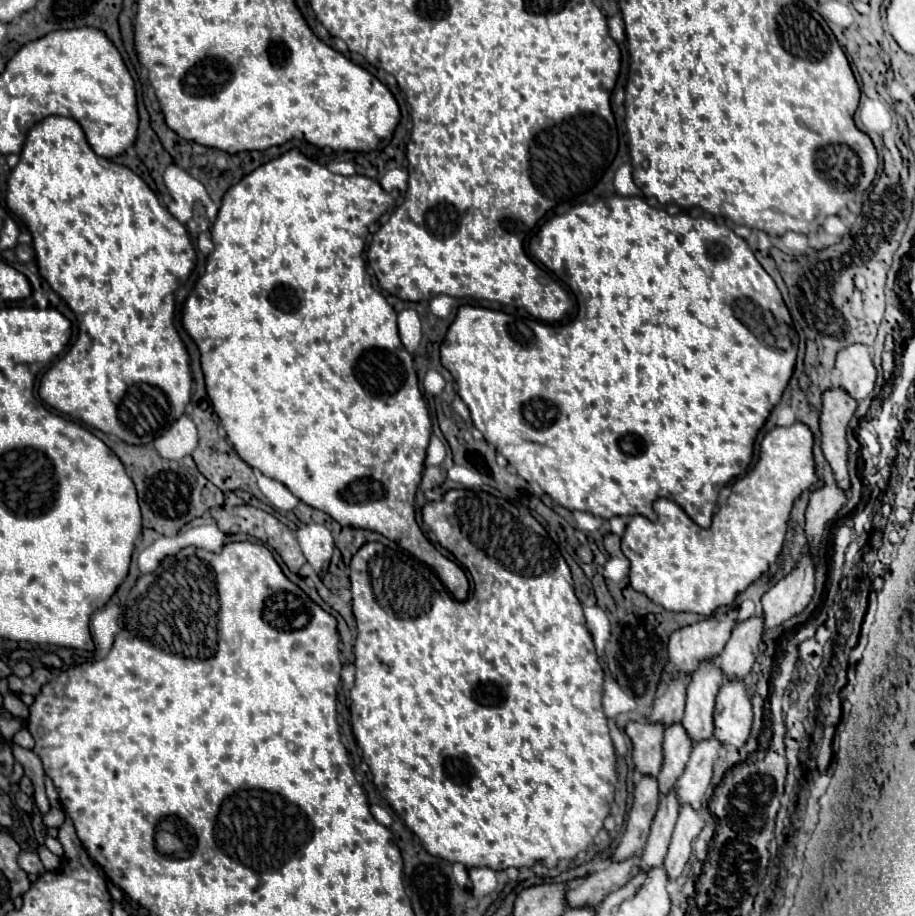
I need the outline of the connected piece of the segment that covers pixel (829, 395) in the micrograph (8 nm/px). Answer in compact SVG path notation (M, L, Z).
M832 386L822 394L822 414L820 414L820 432L822 432L822 452L832 466L834 480L842 490L850 488L848 480L848 444L846 444L846 426L856 412L856 400L842 388Z

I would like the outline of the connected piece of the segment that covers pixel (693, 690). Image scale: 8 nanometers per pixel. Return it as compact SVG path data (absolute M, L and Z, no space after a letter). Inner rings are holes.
M716 658L704 660L704 664L700 664L698 670L692 674L686 698L686 714L682 718L686 732L692 736L692 742L700 742L712 736L716 696L724 680L726 676Z

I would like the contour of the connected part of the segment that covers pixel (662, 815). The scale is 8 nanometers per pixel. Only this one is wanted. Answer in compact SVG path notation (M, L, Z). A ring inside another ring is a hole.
M674 788L668 794L660 796L660 804L658 804L658 812L652 822L648 844L642 850L642 870L660 866L664 862L668 846L672 842L674 828L676 828L678 808L680 808L680 804L678 804Z

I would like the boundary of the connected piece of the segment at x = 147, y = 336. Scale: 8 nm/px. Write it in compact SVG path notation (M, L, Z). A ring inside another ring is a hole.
M48 116L48 118L40 120L36 126L32 126L32 130L26 136L26 144L22 148L20 162L16 164L16 168L12 170L12 174L8 178L6 206L30 230L32 244L34 244L34 250L36 250L38 270L40 270L42 278L50 284L50 288L56 294L60 294L66 300L70 310L76 314L78 328L80 328L78 338L70 346L70 350L44 372L44 376L40 380L40 388L38 388L40 398L48 406L56 408L58 412L64 412L72 418L78 418L84 424L88 424L92 428L98 428L106 434L118 436L120 440L124 440L128 444L148 444L148 442L152 442L168 424L172 424L172 420L178 420L184 414L186 402L190 402L192 374L190 374L190 366L188 366L188 352L186 352L186 348L184 348L184 344L182 344L182 340L180 340L180 336L178 336L178 332L174 330L174 324L172 324L174 290L190 276L190 272L194 268L194 262L196 262L196 252L194 252L194 246L192 246L192 242L186 234L184 224L180 224L166 208L160 206L158 198L148 188L148 184L140 176L136 176L130 168L94 154L94 150L90 148L90 144L84 138L84 132L82 132L80 124L74 118L66 118L66 116Z

